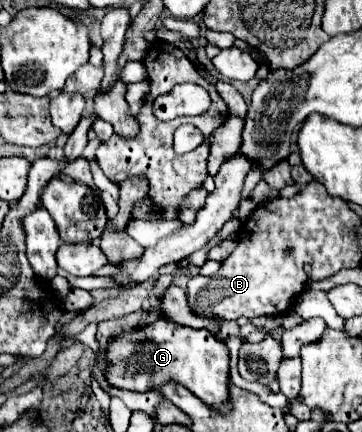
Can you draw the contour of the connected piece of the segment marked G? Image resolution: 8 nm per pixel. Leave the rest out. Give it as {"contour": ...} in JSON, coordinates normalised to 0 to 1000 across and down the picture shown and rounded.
{"contour":[[[439,736],[390,759],[356,759],[312,778],[290,815],[290,880],[334,903],[412,907],[445,903],[461,884],[506,889],[572,940],[627,954],[627,889],[633,889],[633,810],[577,764],[539,764],[500,755],[467,736]]]}

